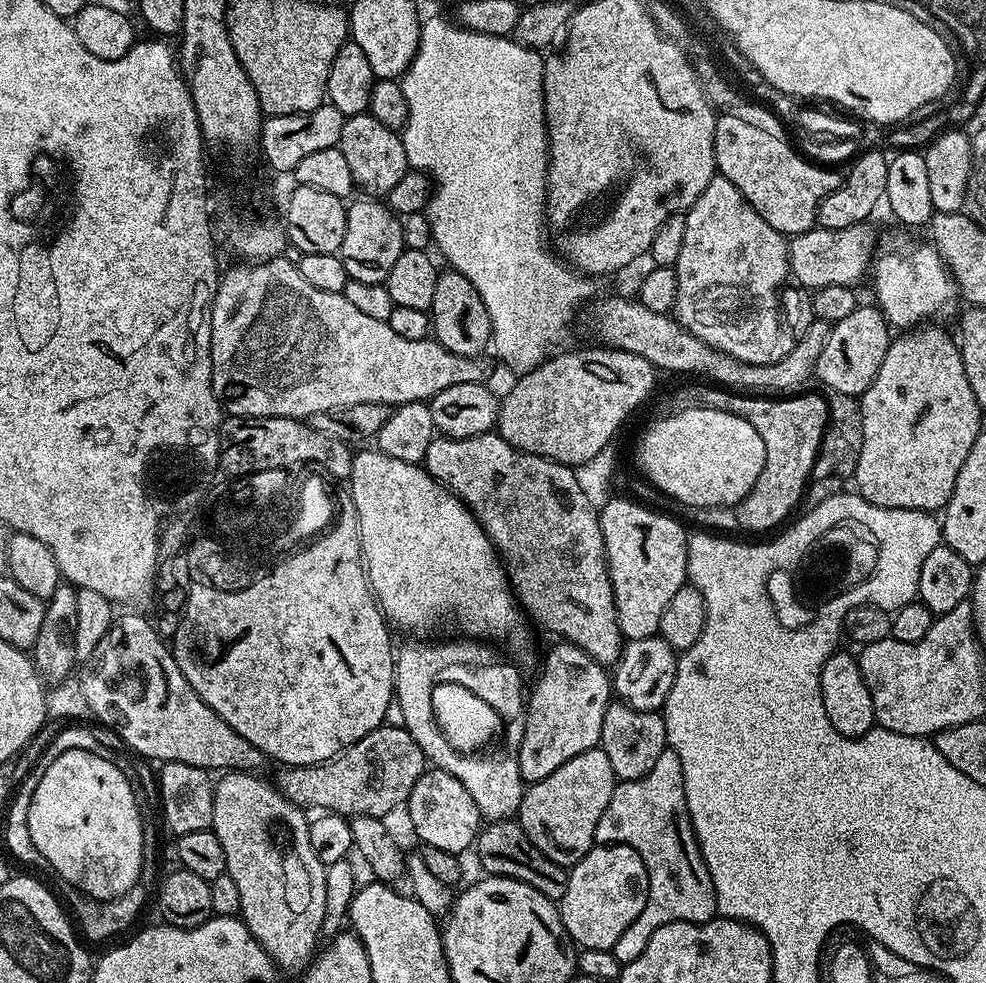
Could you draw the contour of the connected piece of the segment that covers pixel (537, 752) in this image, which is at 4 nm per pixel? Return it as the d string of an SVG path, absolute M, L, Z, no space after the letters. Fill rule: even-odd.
M567 642L556 645L544 656L544 665L540 668L540 677L532 688L532 697L528 700L528 713L522 717L524 733L515 749L518 758L518 770L525 785L554 774L562 762L570 762L574 754L597 747L602 734L602 718L614 696L612 682L605 665L594 662L578 646Z

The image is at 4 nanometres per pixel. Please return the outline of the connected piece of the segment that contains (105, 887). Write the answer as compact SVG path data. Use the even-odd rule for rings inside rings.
M68 750L54 758L54 762L46 769L45 772L39 773L38 790L30 798L30 814L28 815L28 825L30 826L30 838L42 854L44 864L52 867L66 883L72 888L77 888L77 893L90 897L92 900L116 900L119 896L127 896L133 891L132 888L140 880L140 871L146 868L144 862L144 846L142 832L142 818L138 810L138 805L134 800L134 793L131 789L130 782L127 781L126 775L116 765L115 759L107 760L100 758L96 754L87 753L86 750Z

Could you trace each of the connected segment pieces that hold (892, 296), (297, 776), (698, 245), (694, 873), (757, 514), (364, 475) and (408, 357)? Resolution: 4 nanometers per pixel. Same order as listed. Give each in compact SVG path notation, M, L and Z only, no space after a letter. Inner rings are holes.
M898 236L881 248L879 245L870 265L870 280L871 276L875 307L880 309L893 329L900 328L896 330L912 330L925 322L935 321L932 320L935 316L950 311L958 303L955 279L928 242L919 244L908 236Z
M381 726L366 734L358 742L354 742L349 748L344 749L333 760L326 760L323 764L305 764L303 766L288 766L284 773L274 780L277 788L292 803L307 806L312 810L323 810L328 814L335 814L345 818L353 816L379 816L387 817L387 812L392 812L396 807L407 801L410 790L414 790L414 782L426 770L426 757L413 738L411 731L403 726L388 728Z
M715 175L710 186L698 194L698 198L684 216L686 238L682 238L682 254L678 254L674 265L678 278L678 294L674 309L675 319L690 330L702 342L741 360L746 364L773 364L792 348L794 337L782 323L782 288L780 283L789 279L788 240L742 194L726 177ZM710 280L738 280L738 288L744 284L758 296L774 300L770 312L748 314L746 324L742 318L724 318L720 314L700 314L694 308L696 290L712 284Z
M670 747L664 749L663 754L654 762L654 770L637 780L619 781L610 794L610 806L606 806L602 818L598 818L598 830L596 831L596 844L625 844L630 846L642 858L648 875L648 897L646 906L610 951L614 958L618 958L621 966L634 962L642 950L646 950L646 942L654 938L654 930L666 926L670 922L690 922L691 924L704 924L707 920L717 915L716 895L714 894L714 882L710 878L710 870L700 853L700 847L696 841L696 835L690 822L690 814L686 806L686 790L682 782L682 762L678 762L678 754Z
M704 382L693 384L696 385L681 394L681 405L717 408L738 418L746 418L746 422L758 430L766 446L766 462L762 474L758 474L758 482L754 482L752 492L735 505L737 522L748 532L768 532L778 527L796 507L801 507L804 493L812 480L812 467L824 437L824 428L828 425L828 403L820 394L788 394L783 398L759 400L756 397L759 395L741 394L723 386L709 386Z
M371 450L372 452L357 451L352 457L352 469L348 475L350 485L350 495L354 502L354 510L360 519L360 554L364 557L364 571L368 573L368 585L372 587L372 595L376 597L376 602L384 614L389 625L401 628L404 632L428 632L435 624L453 624L457 628L457 633L468 638L479 638L484 642L492 640L508 640L508 644L516 652L524 652L528 648L528 628L525 613L522 611L512 585L508 583L508 574L504 570L499 552L492 546L492 540L484 533L483 526L479 519L471 512L462 500L459 500L452 492L451 488L444 488L432 475L428 469L410 462L398 462L398 458L390 458L384 452Z
M283 255L275 256L272 260L259 262L244 262L241 268L232 268L221 275L220 283L216 286L216 297L212 303L212 329L210 330L210 362L212 363L212 389L216 399L220 401L221 409L228 416L281 416L291 420L304 420L319 412L329 412L335 408L358 406L358 402L378 402L395 406L409 404L410 402L429 401L433 396L442 394L449 386L458 386L462 382L481 383L485 379L482 360L475 356L459 356L446 350L434 338L427 340L411 340L402 338L390 330L387 320L366 318L362 310L358 310L350 302L346 302L343 292L326 294L326 290L318 290L302 278L295 263L290 259L284 260Z

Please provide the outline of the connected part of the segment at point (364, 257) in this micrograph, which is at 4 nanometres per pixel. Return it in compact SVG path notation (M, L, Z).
M353 199L353 204L347 205L346 235L342 237L342 246L338 254L342 258L342 266L346 266L349 280L383 284L394 266L396 257L405 249L401 217L379 199L359 199Z

